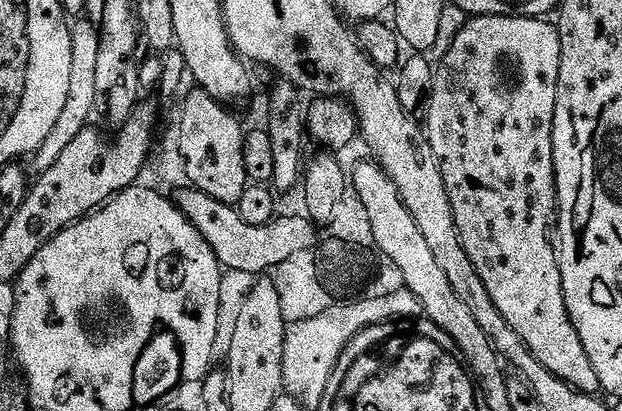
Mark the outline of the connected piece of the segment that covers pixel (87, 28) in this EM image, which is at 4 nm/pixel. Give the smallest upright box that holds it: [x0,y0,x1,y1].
[32,18,100,173]

